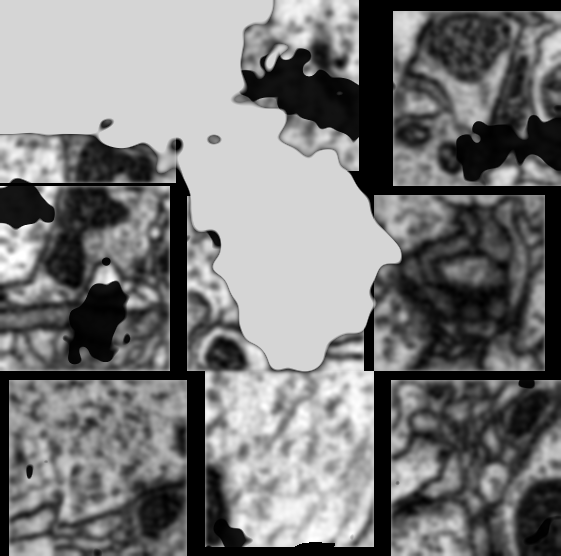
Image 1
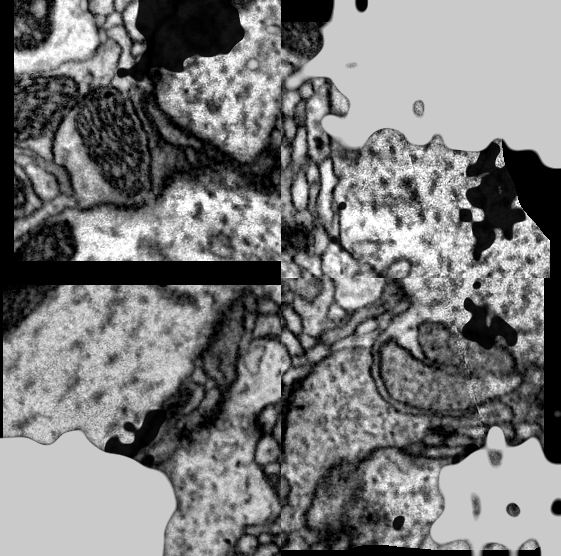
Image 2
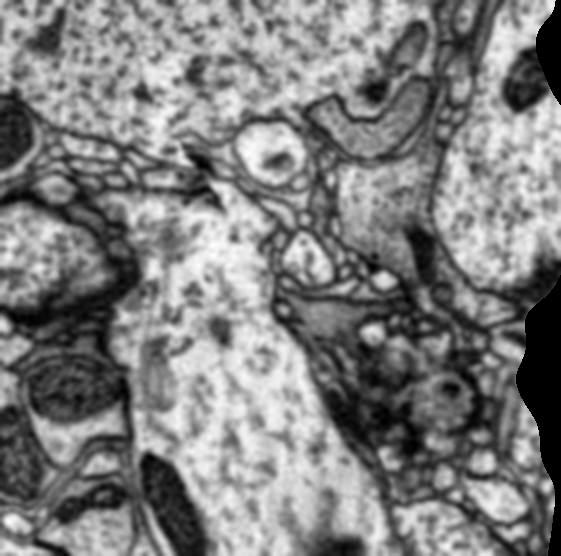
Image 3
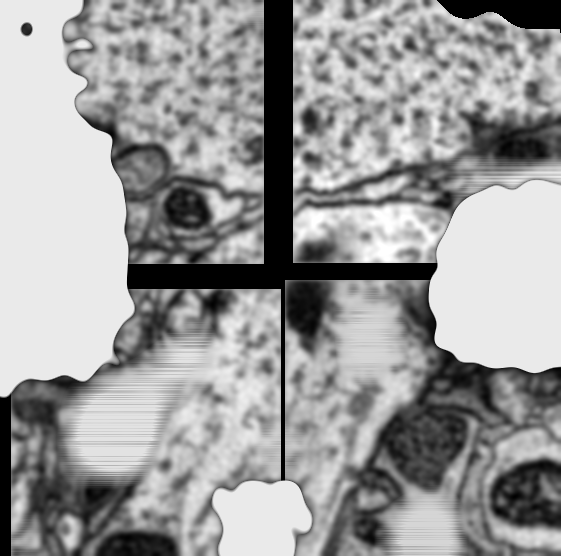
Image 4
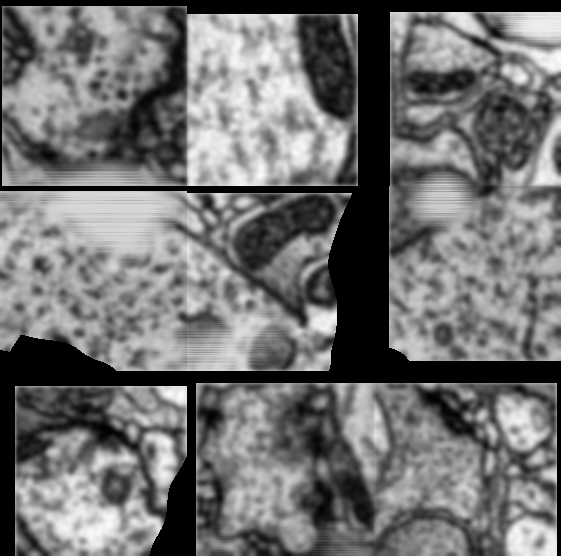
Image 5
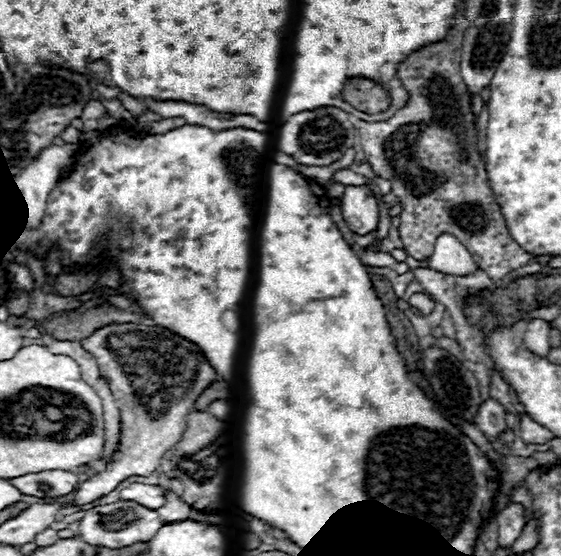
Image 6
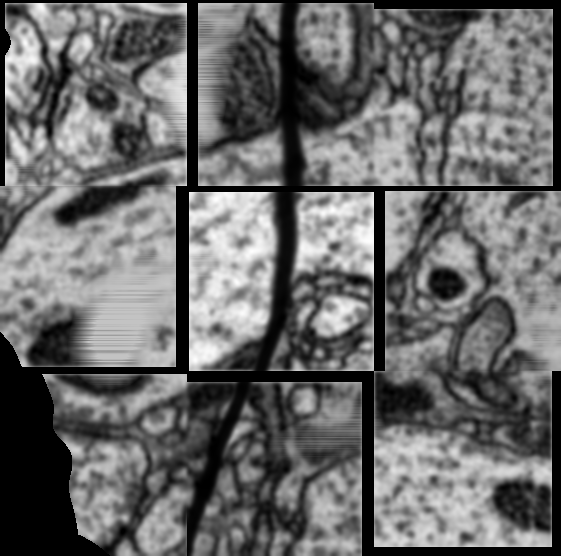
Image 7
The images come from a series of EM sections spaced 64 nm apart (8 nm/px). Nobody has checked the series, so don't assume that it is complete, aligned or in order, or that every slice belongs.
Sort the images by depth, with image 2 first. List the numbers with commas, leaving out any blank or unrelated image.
2, 5, 3, 7, 1, 4, 6

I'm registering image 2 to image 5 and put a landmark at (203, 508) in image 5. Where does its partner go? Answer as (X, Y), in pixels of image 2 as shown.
(259, 539)

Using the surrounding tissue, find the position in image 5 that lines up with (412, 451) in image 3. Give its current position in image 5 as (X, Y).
(284, 407)

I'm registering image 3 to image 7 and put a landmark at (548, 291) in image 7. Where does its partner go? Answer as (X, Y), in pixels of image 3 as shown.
(297, 63)

